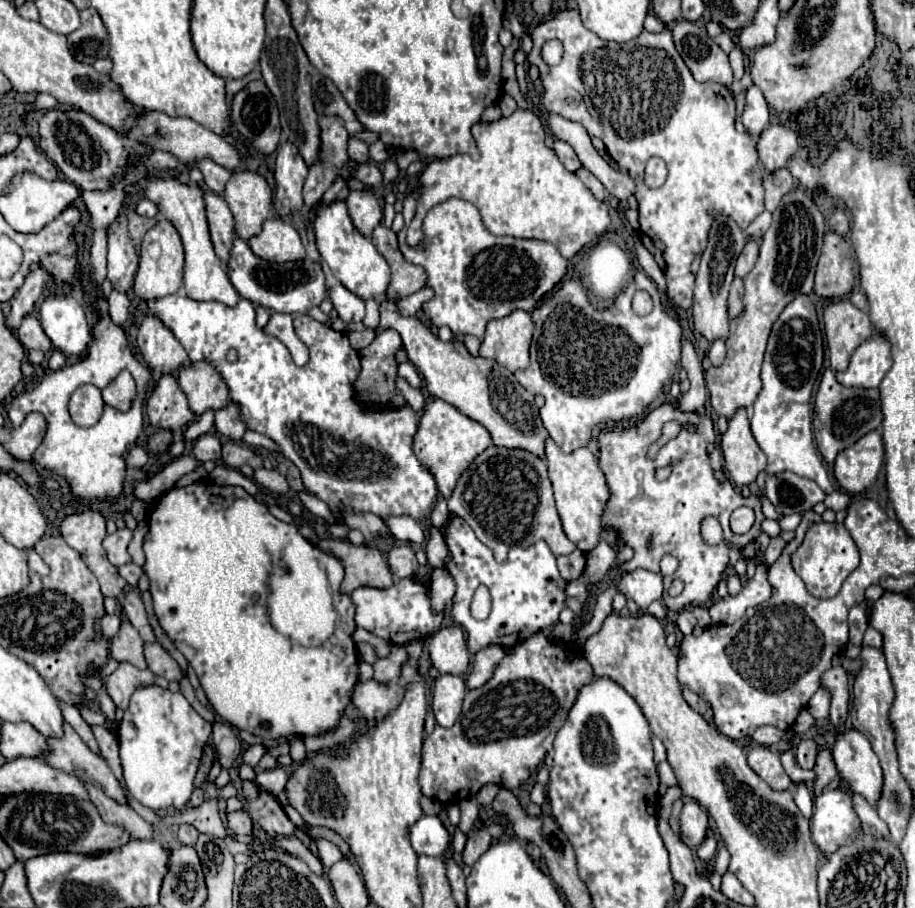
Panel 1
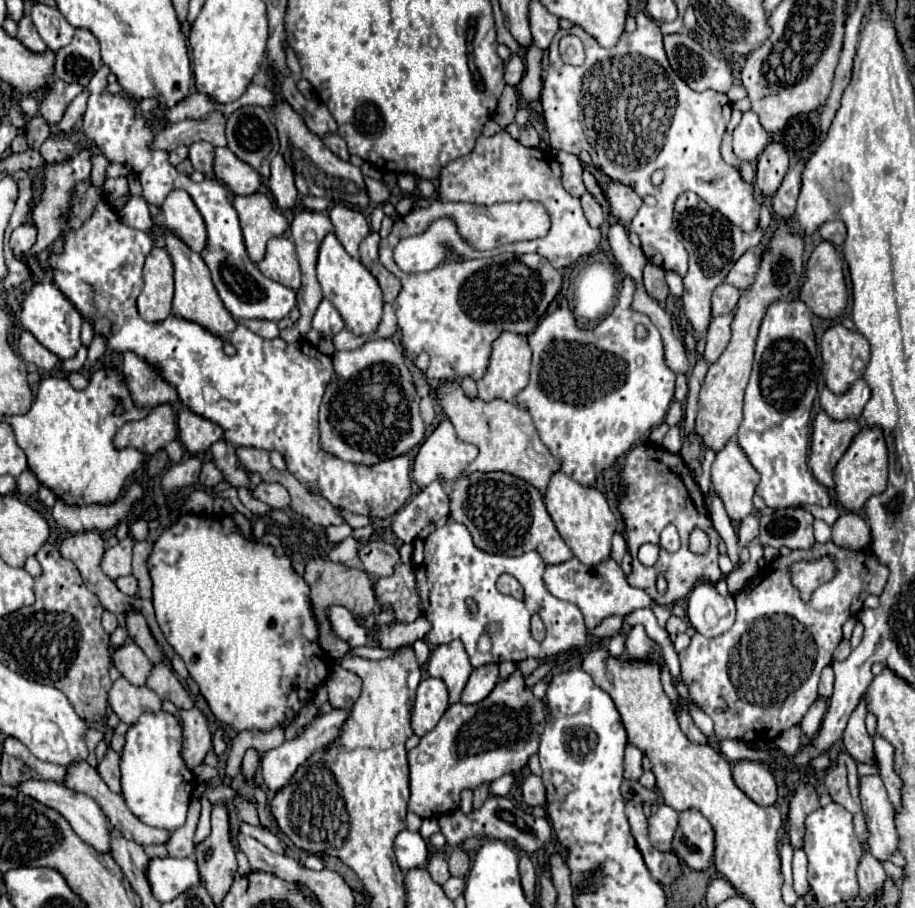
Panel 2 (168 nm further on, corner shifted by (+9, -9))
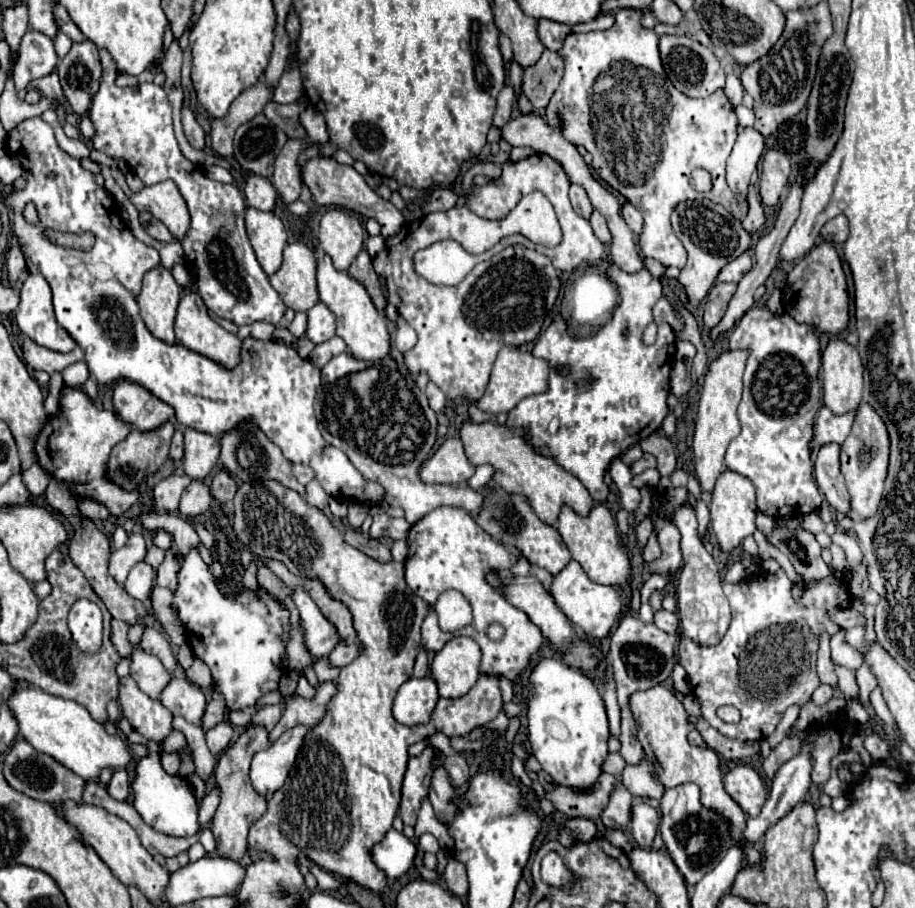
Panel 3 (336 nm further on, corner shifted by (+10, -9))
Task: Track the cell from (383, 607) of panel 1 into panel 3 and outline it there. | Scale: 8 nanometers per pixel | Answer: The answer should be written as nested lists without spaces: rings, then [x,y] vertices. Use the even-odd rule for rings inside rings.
[[[274,559],[264,561],[264,565],[292,591],[290,597],[294,599],[296,607],[298,607],[298,623],[304,631],[304,647],[306,651],[314,657],[314,659],[322,659],[326,657],[338,643],[340,637],[334,631],[334,625],[318,611],[316,603],[310,599],[310,595],[306,595],[302,581],[298,577],[294,577],[284,563],[278,563]]]

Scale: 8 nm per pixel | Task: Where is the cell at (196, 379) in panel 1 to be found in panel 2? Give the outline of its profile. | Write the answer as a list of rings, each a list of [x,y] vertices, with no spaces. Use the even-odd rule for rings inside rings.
[[[183,405],[177,411],[177,425],[179,425],[179,439],[191,453],[201,453],[209,449],[211,443],[223,437],[223,429],[217,423],[201,415],[195,415],[193,411],[187,411],[187,407]]]

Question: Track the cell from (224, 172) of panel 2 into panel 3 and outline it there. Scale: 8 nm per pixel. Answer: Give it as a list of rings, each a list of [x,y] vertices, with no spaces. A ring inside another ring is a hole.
[[[260,175],[244,177],[242,191],[244,191],[248,207],[260,209],[260,211],[274,211],[276,209],[276,191],[266,177],[260,177]]]

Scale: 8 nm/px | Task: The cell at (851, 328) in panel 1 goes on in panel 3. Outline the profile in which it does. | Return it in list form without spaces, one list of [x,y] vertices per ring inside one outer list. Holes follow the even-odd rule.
[[[830,339],[828,347],[822,353],[822,403],[834,415],[844,415],[856,411],[862,401],[862,361],[856,347],[848,345],[844,339]]]

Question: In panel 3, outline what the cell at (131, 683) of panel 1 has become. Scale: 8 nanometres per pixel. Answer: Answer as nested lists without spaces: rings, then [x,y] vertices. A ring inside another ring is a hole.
[[[124,677],[120,681],[118,703],[122,707],[122,715],[146,739],[160,743],[174,731],[172,713],[160,701],[152,701],[142,693],[132,677]]]

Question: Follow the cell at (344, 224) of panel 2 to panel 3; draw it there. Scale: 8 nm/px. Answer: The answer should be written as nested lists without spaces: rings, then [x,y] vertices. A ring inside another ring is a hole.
[[[328,209],[318,231],[320,249],[332,257],[338,271],[346,271],[364,245],[364,227],[342,209]]]

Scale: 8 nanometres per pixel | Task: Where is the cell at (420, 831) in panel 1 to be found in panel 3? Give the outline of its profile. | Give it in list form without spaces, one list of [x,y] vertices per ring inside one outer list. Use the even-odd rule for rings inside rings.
[[[390,829],[384,839],[372,847],[372,859],[388,879],[402,877],[412,867],[414,857],[416,845],[396,829]]]

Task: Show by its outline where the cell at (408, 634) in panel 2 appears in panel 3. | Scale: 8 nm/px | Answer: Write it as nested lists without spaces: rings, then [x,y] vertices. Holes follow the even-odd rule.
[[[354,643],[354,645],[338,645],[330,655],[328,655],[328,663],[330,663],[330,667],[338,667],[338,669],[342,669],[342,667],[346,667],[354,657],[358,655],[358,645]]]

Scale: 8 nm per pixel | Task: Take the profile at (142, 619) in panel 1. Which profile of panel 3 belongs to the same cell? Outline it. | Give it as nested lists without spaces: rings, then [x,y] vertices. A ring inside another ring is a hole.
[[[146,627],[146,629],[144,629],[144,635],[142,635],[142,641],[140,641],[140,647],[142,647],[146,653],[156,655],[156,657],[164,663],[164,667],[166,667],[168,671],[174,671],[174,667],[176,667],[178,661],[176,661],[174,653],[172,653],[172,647],[170,647],[168,639],[166,639],[158,629]]]

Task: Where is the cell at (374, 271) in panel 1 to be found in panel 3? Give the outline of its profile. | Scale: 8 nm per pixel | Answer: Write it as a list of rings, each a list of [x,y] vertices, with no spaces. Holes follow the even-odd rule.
[[[322,255],[318,259],[318,291],[320,301],[334,311],[336,317],[336,335],[344,339],[348,353],[354,359],[384,359],[390,353],[390,335],[386,327],[386,317],[376,311],[374,303],[370,301],[366,289],[352,279],[348,273],[334,269],[328,255]]]

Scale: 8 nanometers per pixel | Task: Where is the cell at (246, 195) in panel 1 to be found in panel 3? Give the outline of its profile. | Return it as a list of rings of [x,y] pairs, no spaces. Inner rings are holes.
[[[248,207],[246,231],[258,263],[262,265],[266,275],[274,275],[274,271],[278,271],[278,267],[282,265],[282,251],[288,245],[284,223],[274,213],[264,213]]]

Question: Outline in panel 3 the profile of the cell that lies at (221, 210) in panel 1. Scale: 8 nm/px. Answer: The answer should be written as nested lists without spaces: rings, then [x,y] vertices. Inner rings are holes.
[[[162,181],[152,187],[144,187],[142,191],[130,195],[130,203],[138,211],[150,211],[178,239],[182,239],[190,227],[186,201],[182,199],[174,181]]]

